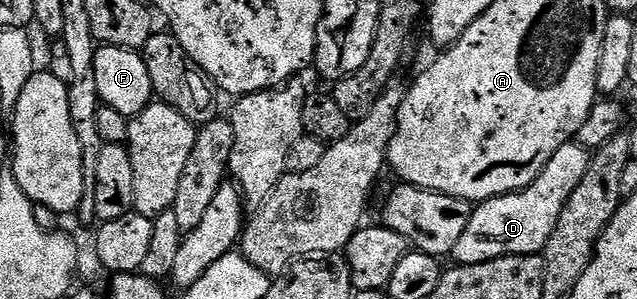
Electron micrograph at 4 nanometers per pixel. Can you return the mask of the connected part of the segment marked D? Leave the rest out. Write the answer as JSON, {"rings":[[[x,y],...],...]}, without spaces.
{"rings":[[[575,142],[563,144],[558,154],[546,162],[540,177],[533,184],[521,192],[511,192],[477,203],[472,209],[466,231],[462,238],[458,238],[458,246],[454,246],[451,259],[457,265],[462,265],[503,256],[535,256],[543,253],[554,226],[558,226],[562,206],[566,206],[570,194],[574,194],[578,182],[582,182],[582,177],[586,175],[589,159],[589,149]]]}

